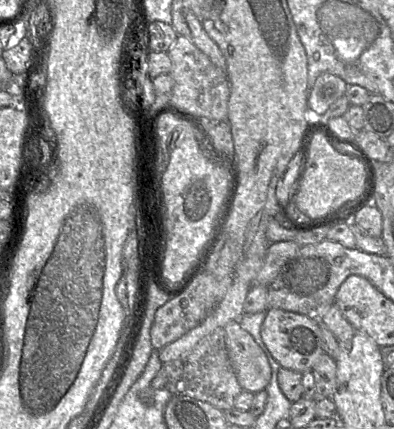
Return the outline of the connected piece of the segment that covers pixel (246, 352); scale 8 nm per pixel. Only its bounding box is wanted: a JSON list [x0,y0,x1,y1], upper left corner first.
[224,321,272,394]

